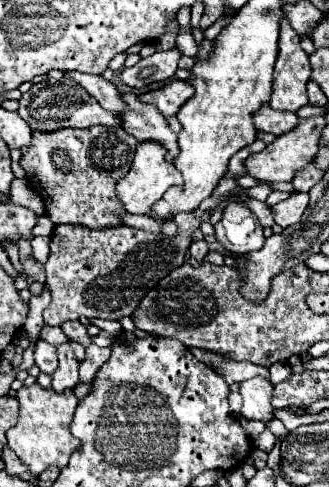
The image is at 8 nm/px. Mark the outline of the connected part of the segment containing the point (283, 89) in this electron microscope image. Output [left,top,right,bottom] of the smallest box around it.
[271,20,309,112]

